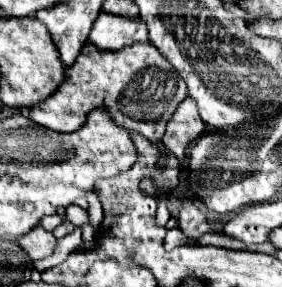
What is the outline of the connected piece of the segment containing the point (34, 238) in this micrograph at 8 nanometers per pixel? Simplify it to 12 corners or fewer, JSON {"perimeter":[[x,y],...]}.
{"perimeter":[[32,228],[18,246],[40,260],[54,252],[56,238],[44,228]]}

